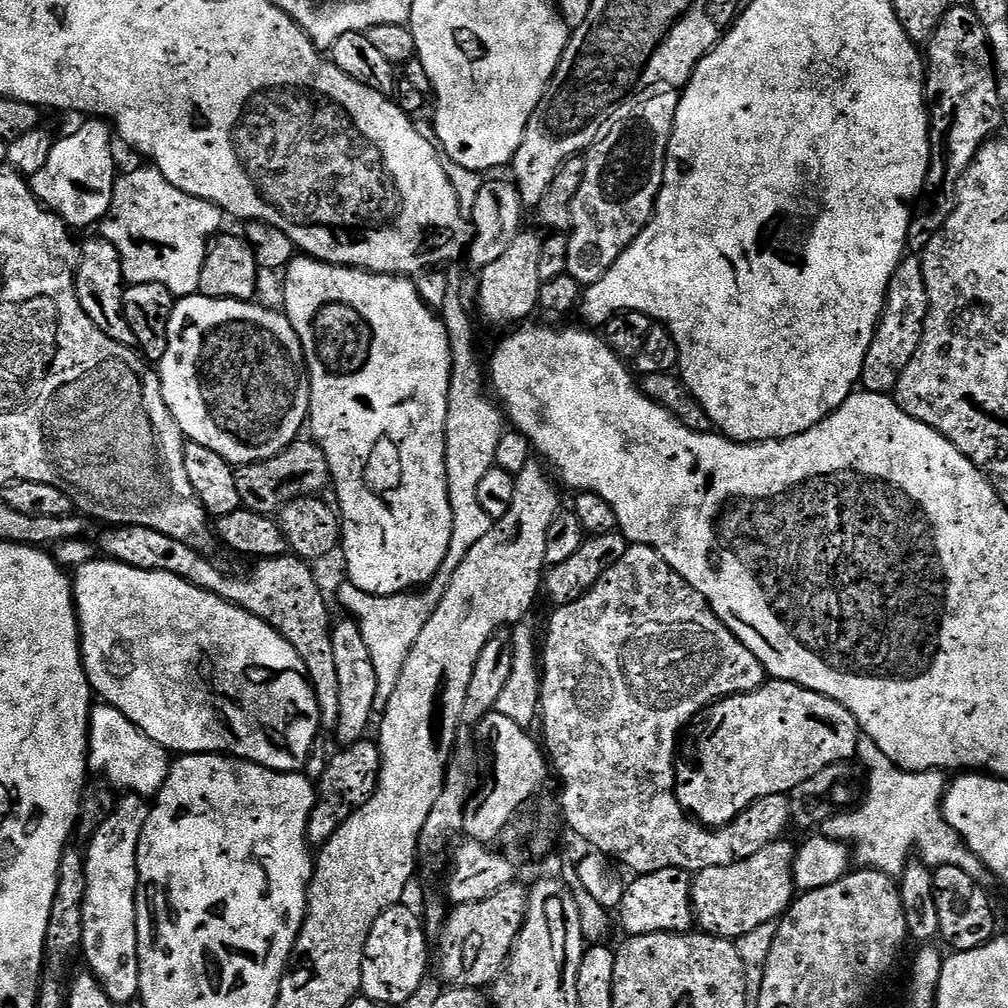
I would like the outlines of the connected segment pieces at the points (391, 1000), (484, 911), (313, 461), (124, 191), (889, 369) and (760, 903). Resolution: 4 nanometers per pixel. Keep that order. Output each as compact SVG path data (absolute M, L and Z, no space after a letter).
M401 902L386 909L374 922L362 958L360 992L378 1006L404 1004L424 984L428 972L428 940L421 917Z
M520 882L508 884L473 904L457 904L447 913L440 939L440 976L445 985L484 990L504 969L528 913L529 889Z
M298 438L290 446L286 446L286 450L274 454L274 458L239 465L234 482L238 486L238 498L243 507L254 514L272 516L295 499L301 499L303 496L319 497L322 493L320 491L329 487L326 454L322 454L315 440Z
M151 166L136 168L133 172L117 175L116 185L112 191L112 205L108 215L99 225L99 235L108 240L118 250L124 279L128 284L149 284L158 282L172 290L173 296L183 298L196 296L200 290L202 266L208 253L208 246L213 236L221 231L220 223L226 220L225 213L219 206L194 198L178 186L166 180L164 175Z
M905 255L890 278L888 297L884 299L884 312L880 315L880 324L870 342L870 350L866 350L866 362L860 375L863 391L888 394L895 389L898 378L902 378L902 370L910 366L910 358L914 358L918 350L927 313L926 278L922 274L920 256Z
M784 838L775 840L744 861L695 873L691 881L692 910L699 931L735 942L763 923L780 920L794 899L794 848L786 841Z

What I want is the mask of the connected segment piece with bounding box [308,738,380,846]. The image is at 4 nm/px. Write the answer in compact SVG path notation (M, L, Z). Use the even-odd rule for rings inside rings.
M365 738L356 744L339 749L340 753L324 768L318 779L316 809L308 819L308 842L312 846L322 846L350 818L350 814L369 800L374 794L380 777L380 746L375 739Z

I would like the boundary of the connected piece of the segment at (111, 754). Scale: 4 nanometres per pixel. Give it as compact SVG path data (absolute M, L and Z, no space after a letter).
M100 702L93 707L88 719L88 766L113 788L152 798L166 782L170 753L158 742L146 738L146 734L142 734L142 730L122 714L122 710Z

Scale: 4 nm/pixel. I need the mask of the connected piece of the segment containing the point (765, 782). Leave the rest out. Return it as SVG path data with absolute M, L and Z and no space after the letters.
M769 679L753 692L725 696L711 705L707 716L708 721L700 732L700 753L696 756L696 765L688 764L685 768L680 766L676 769L676 803L696 823L708 829L726 827L760 799L791 794L820 770L831 764L851 761L862 735L854 714L850 714L846 706L789 680Z

